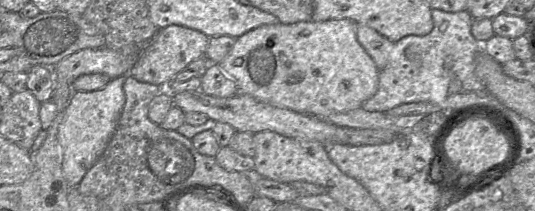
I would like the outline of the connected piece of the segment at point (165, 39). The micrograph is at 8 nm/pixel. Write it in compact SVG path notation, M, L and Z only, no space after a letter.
M169 25L158 29L131 68L129 75L141 82L155 84L166 88L176 75L192 61L205 56L210 37L204 33L181 25Z

